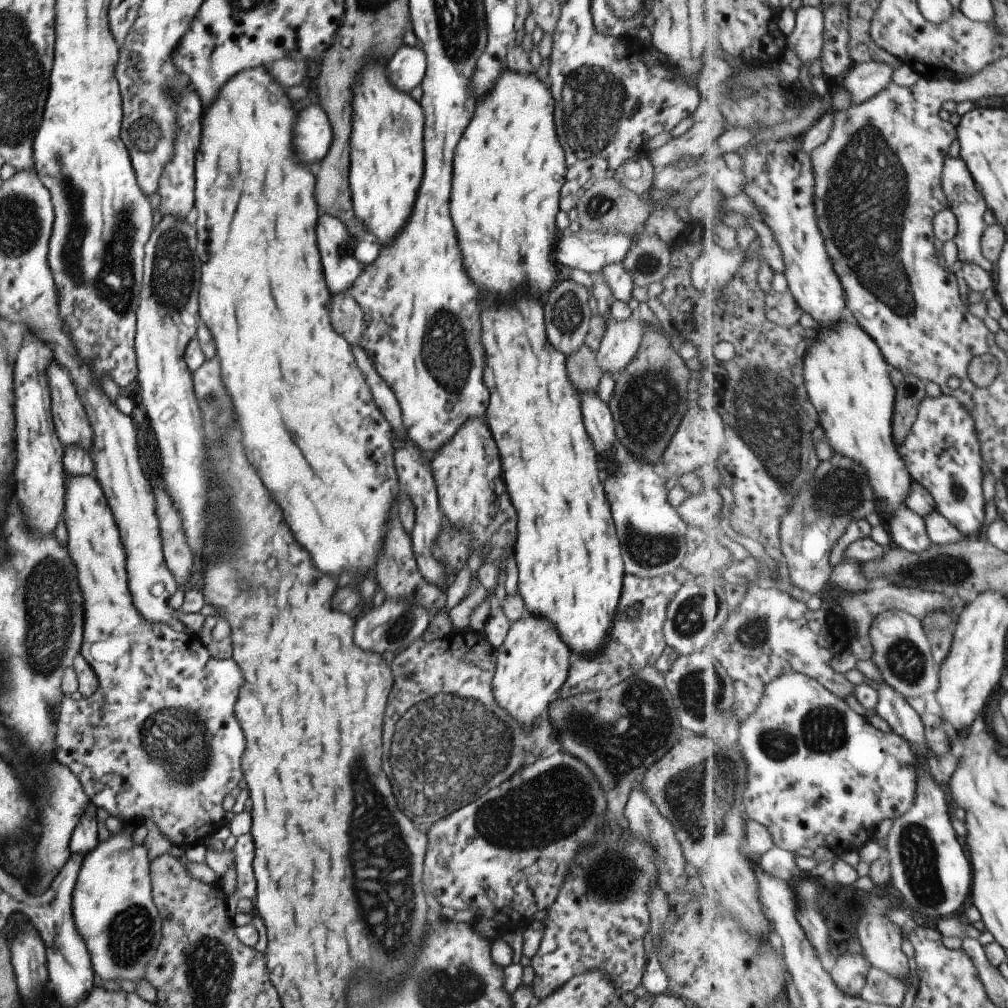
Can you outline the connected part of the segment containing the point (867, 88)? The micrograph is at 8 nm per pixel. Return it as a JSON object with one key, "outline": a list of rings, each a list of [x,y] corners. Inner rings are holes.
{"outline":[[[870,61],[854,64],[844,76],[843,88],[848,90],[855,104],[864,104],[876,98],[884,89],[892,86],[896,68],[890,63]]]}

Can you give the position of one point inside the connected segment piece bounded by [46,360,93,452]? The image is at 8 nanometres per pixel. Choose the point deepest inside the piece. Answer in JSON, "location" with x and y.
{"location":[73,428]}

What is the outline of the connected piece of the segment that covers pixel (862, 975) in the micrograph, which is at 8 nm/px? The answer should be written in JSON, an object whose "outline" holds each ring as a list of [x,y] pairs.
{"outline":[[[847,952],[838,958],[832,974],[842,989],[855,997],[862,997],[871,968],[872,964],[866,956]]]}

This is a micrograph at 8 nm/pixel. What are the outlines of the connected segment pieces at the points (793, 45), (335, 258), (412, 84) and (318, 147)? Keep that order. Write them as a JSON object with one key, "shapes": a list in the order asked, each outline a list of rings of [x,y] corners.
{"shapes":[[[[802,6],[796,16],[795,31],[788,36],[788,50],[796,51],[803,64],[816,62],[825,53],[827,12],[821,6]]],[[[320,211],[316,230],[329,292],[332,295],[348,293],[350,285],[353,285],[364,268],[364,265],[354,258],[354,248],[358,241],[348,234],[347,225],[338,220],[338,217],[324,211]]],[[[402,43],[404,46],[399,48],[386,62],[388,64],[387,72],[390,74],[390,82],[394,82],[394,86],[402,88],[402,92],[410,92],[414,90],[418,84],[421,84],[422,79],[425,75],[425,70],[427,69],[427,58],[426,53],[423,51],[423,48],[419,44],[414,46],[408,46],[406,43]]],[[[316,104],[302,110],[300,116],[302,118],[296,124],[298,138],[294,138],[296,154],[298,154],[298,160],[316,166],[330,148],[332,128],[324,110]]]]}

